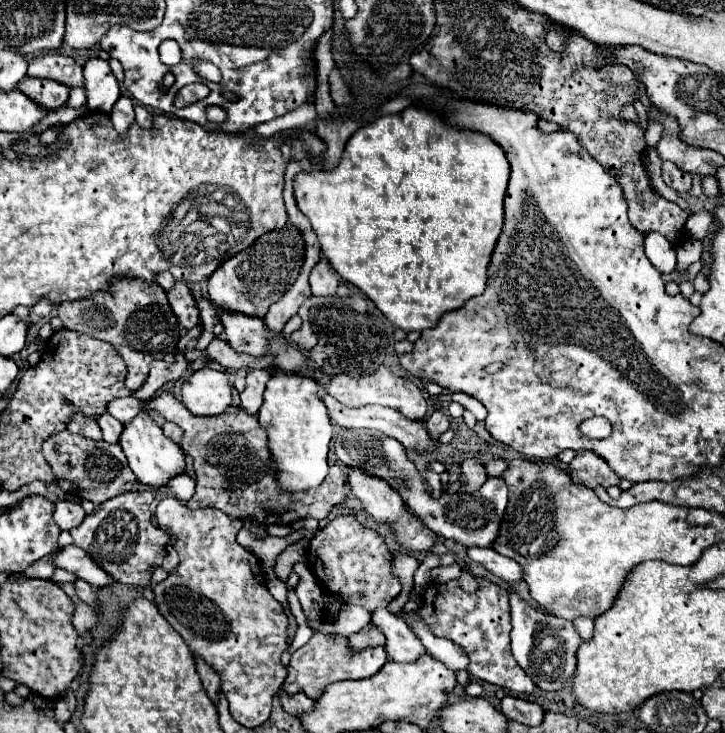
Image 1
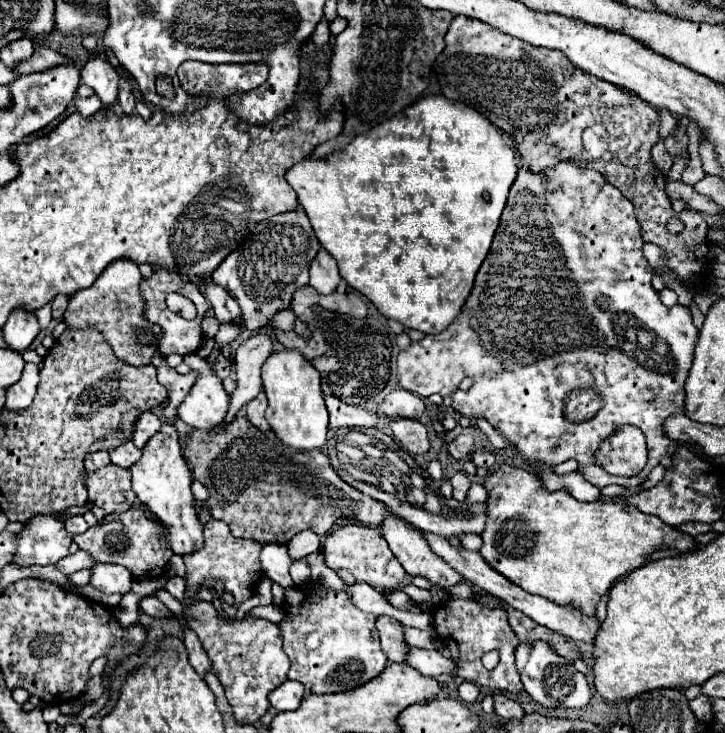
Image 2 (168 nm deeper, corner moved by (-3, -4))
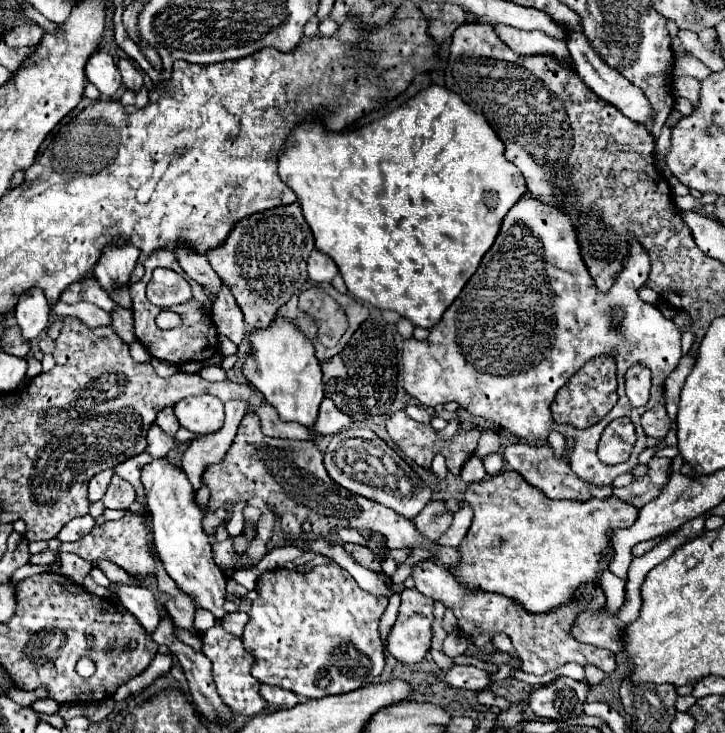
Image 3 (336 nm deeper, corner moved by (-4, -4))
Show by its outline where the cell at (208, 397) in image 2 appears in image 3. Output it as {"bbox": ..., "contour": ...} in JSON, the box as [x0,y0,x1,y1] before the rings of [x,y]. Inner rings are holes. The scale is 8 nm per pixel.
{"bbox":[174,395,224,435],"contour":[[[214,395],[188,397],[174,405],[180,427],[196,433],[208,435],[222,427],[224,423],[224,403]]]}

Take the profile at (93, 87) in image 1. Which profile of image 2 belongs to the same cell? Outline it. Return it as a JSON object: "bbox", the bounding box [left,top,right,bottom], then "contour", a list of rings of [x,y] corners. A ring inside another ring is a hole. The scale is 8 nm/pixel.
{"bbox":[81,57,119,107],"contour":[[[99,57],[89,59],[85,63],[85,67],[81,69],[81,79],[85,85],[89,85],[95,91],[95,95],[101,99],[101,103],[105,107],[109,107],[117,101],[119,73],[107,59],[99,59]]]}

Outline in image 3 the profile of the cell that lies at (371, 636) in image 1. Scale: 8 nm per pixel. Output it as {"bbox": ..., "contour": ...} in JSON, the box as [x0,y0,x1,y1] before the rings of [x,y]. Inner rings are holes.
{"bbox":[388,589,434,663],"contour":[[[404,589],[400,595],[402,603],[400,603],[400,611],[398,611],[398,619],[392,627],[392,633],[388,637],[388,651],[392,653],[392,657],[400,663],[418,663],[426,657],[426,653],[430,651],[430,643],[432,643],[432,621],[434,621],[434,601],[430,601],[428,597],[424,597],[418,589]]]}

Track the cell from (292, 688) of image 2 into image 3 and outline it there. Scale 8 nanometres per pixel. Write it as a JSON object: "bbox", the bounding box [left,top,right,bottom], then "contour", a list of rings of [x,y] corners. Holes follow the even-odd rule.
{"bbox":[260,685,298,709],"contour":[[[262,685],[260,687],[260,695],[266,703],[270,705],[276,705],[280,709],[288,709],[288,707],[294,707],[298,703],[298,695],[292,693],[292,691],[286,691],[286,689],[278,689],[278,687],[270,687],[270,685]]]}

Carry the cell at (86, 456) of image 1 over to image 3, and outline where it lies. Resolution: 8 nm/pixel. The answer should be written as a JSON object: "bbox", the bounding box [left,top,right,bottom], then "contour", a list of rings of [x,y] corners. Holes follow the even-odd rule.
{"bbox":[102,475,136,509],"contour":[[[114,475],[102,503],[108,509],[128,509],[128,507],[132,507],[134,501],[136,501],[134,487],[130,487],[130,483],[126,483],[124,479],[118,479],[118,475]]]}

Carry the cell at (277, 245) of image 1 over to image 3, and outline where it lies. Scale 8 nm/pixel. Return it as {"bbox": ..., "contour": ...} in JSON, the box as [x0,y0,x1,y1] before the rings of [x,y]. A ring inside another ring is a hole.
{"bbox":[206,203,312,329],"contour":[[[292,203],[240,219],[226,237],[224,247],[216,247],[206,257],[218,277],[232,289],[246,323],[252,329],[264,329],[272,323],[276,311],[298,289],[302,289],[304,281],[308,279],[306,259],[310,257],[312,249],[312,231],[300,211],[300,205]]]}

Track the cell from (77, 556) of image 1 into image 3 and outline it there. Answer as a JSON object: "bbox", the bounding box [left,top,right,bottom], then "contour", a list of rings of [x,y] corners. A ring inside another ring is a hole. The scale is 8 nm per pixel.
{"bbox":[116,583,160,635],"contour":[[[116,583],[116,587],[122,599],[122,605],[138,619],[140,627],[144,627],[148,635],[152,635],[160,623],[160,609],[158,609],[160,605],[154,593],[146,587],[134,587],[134,585],[122,585],[122,583]]]}

